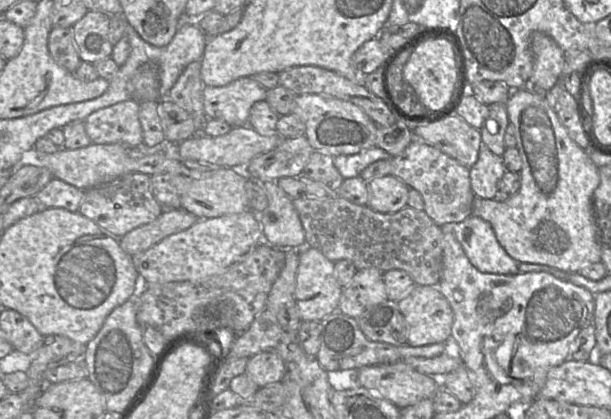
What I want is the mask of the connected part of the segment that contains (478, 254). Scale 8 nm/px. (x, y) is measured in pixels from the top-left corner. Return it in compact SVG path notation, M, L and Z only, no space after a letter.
M470 215L460 223L450 223L449 230L462 245L472 265L493 274L517 274L518 263L498 242L491 224Z

